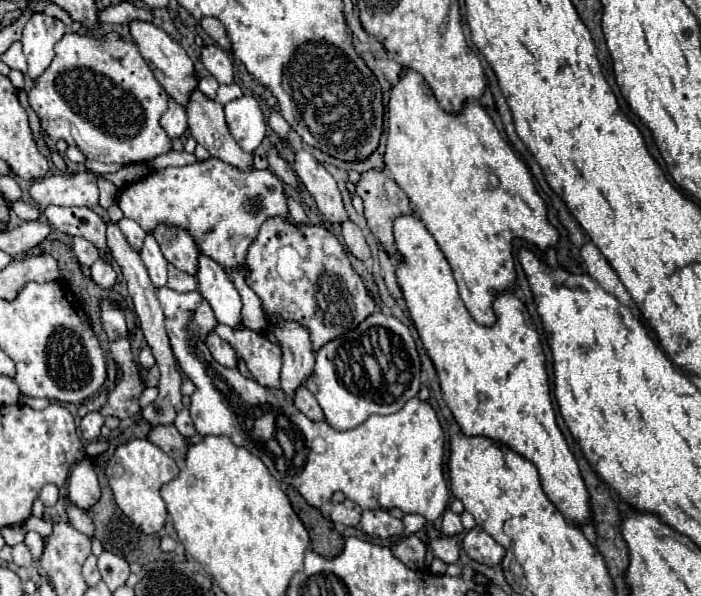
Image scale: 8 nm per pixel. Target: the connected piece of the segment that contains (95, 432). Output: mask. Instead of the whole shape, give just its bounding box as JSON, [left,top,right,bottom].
[81,413,105,441]

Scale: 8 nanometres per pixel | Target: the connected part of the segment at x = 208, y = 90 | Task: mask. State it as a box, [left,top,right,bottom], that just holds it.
[198,75,219,100]

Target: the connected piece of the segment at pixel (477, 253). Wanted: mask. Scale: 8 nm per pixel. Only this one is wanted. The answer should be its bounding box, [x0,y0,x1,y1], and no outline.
[385,69,561,327]

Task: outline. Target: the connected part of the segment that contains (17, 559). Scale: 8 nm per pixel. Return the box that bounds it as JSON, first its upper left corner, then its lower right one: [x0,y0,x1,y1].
[13,543,33,567]

